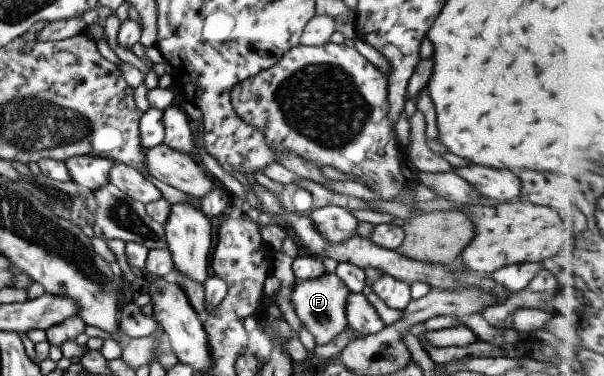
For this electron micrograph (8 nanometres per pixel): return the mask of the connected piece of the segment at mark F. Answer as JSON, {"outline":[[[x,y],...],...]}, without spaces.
{"outline":[[[333,273],[325,274],[311,278],[293,280],[293,288],[289,294],[289,304],[292,306],[293,312],[297,315],[300,324],[311,333],[315,346],[327,345],[331,339],[338,333],[341,333],[347,326],[345,321],[345,307],[349,290],[339,277]]]}

